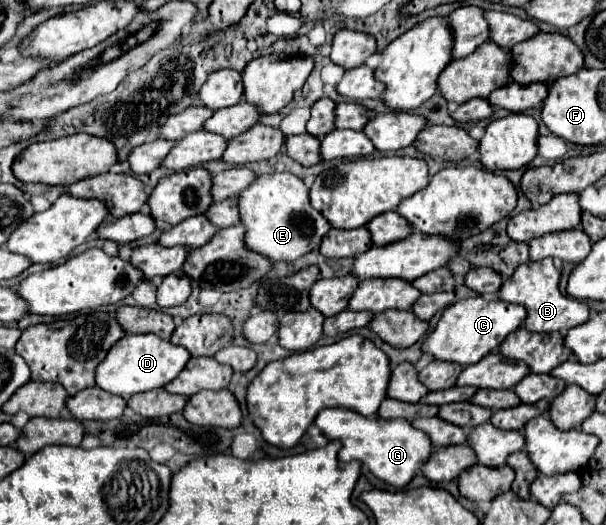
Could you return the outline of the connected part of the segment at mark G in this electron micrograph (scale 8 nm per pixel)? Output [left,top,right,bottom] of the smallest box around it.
[315,408,433,488]

